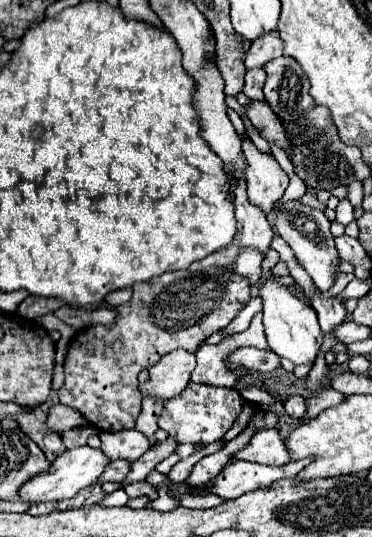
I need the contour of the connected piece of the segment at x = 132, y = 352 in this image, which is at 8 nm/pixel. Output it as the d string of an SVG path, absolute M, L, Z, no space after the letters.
M243 179L235 189L235 219L237 235L231 245L191 263L187 269L165 273L147 283L137 283L131 301L115 307L119 317L113 327L93 325L73 337L63 365L65 385L59 391L59 401L63 405L77 409L87 423L99 431L135 429L143 403L137 381L139 373L151 369L163 355L175 349L195 353L199 341L231 323L251 299L251 285L247 277L233 271L233 261L243 247L253 247L267 255L275 233L261 209L249 203Z

